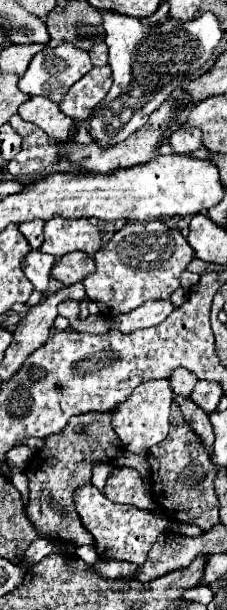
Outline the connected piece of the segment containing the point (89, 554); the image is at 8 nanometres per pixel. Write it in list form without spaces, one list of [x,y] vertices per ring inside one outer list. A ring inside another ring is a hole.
[[[72,547],[70,551],[72,551],[74,555],[78,555],[82,561],[88,561],[90,565],[94,565],[94,559],[98,559],[94,547]]]

